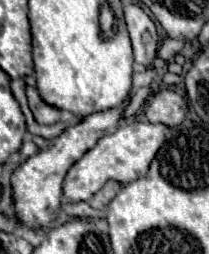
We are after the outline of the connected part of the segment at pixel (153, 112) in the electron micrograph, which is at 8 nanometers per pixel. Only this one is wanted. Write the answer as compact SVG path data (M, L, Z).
M164 89L152 95L146 105L146 119L150 123L180 125L188 113L188 103L184 97L172 89Z

